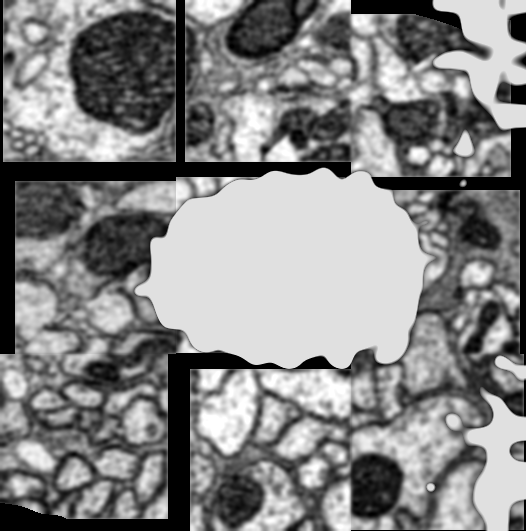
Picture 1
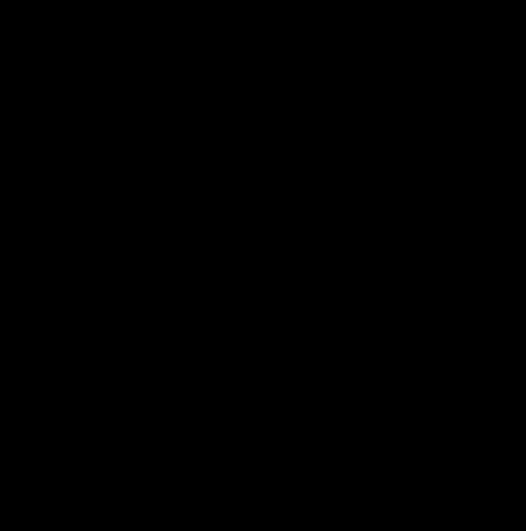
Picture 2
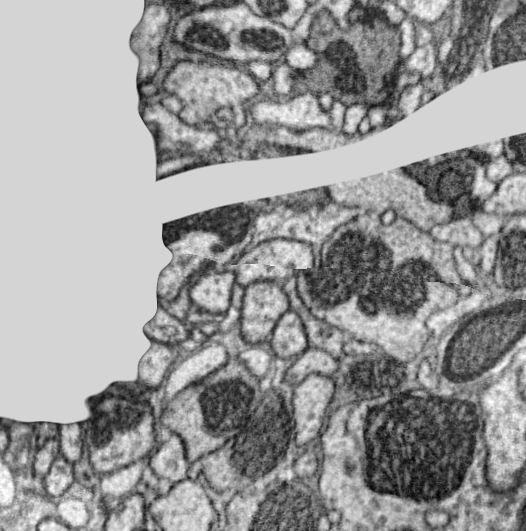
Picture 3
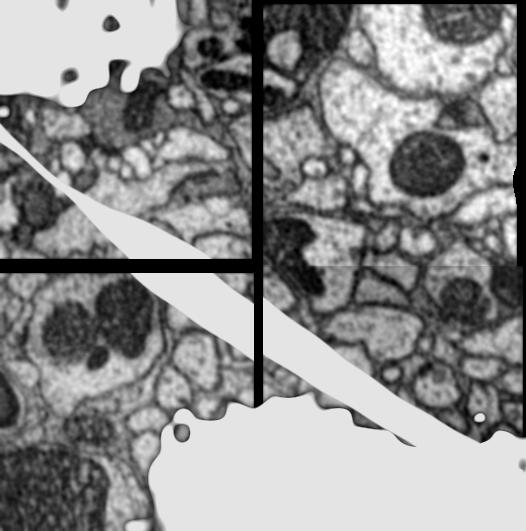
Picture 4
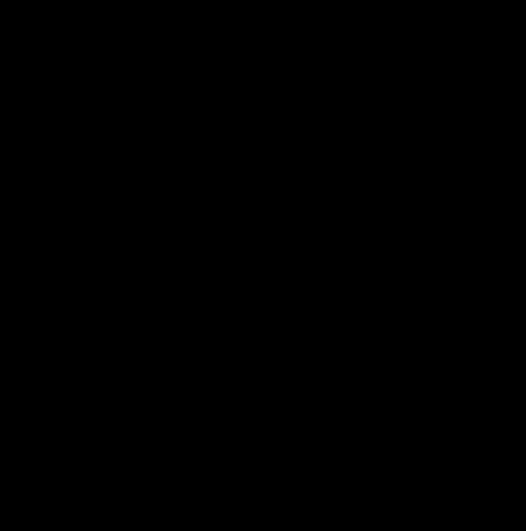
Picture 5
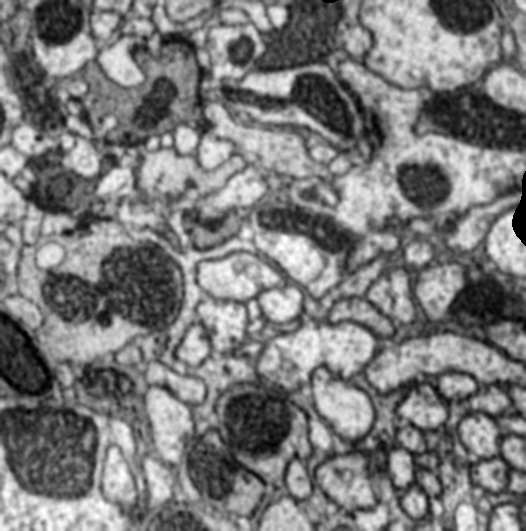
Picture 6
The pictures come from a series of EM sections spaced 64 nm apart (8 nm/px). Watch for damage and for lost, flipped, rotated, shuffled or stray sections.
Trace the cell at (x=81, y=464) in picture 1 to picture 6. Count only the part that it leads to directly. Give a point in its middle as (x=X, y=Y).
(x=493, y=476)

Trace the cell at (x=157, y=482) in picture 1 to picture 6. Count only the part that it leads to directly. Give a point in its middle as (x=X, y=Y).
(x=454, y=387)

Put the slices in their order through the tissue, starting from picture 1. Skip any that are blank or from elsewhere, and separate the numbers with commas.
1, 4, 3, 6

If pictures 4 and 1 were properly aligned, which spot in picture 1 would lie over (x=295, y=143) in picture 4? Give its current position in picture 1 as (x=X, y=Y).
(x=419, y=362)

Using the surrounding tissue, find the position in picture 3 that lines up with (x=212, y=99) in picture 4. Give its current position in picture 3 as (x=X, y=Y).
(x=276, y=57)

